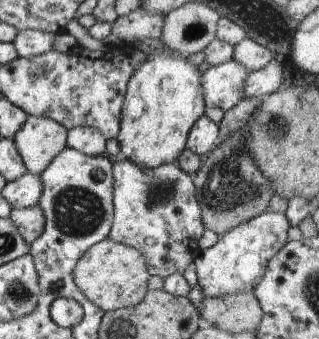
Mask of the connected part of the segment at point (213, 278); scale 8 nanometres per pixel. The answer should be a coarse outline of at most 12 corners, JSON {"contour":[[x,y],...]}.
{"contour":[[286,213],[238,224],[193,262],[205,297],[253,291],[288,241]]}

